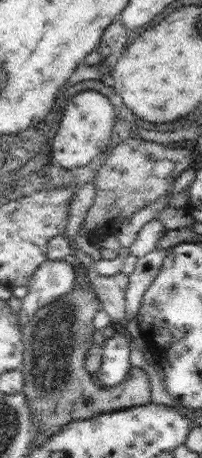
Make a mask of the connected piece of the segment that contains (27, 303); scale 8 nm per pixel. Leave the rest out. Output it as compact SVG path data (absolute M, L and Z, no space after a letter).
M46 259L39 269L35 270L28 293L22 300L18 312L22 326L32 320L35 312L45 305L54 303L57 298L66 295L74 288L75 269L65 260Z

